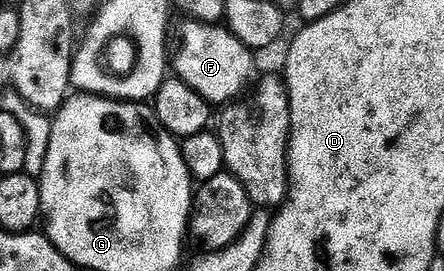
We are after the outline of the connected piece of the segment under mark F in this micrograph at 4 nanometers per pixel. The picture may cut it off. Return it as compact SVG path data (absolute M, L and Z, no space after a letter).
M185 19L177 29L177 58L172 58L171 69L210 106L221 107L241 95L241 88L253 73L253 57L251 50L224 24Z

